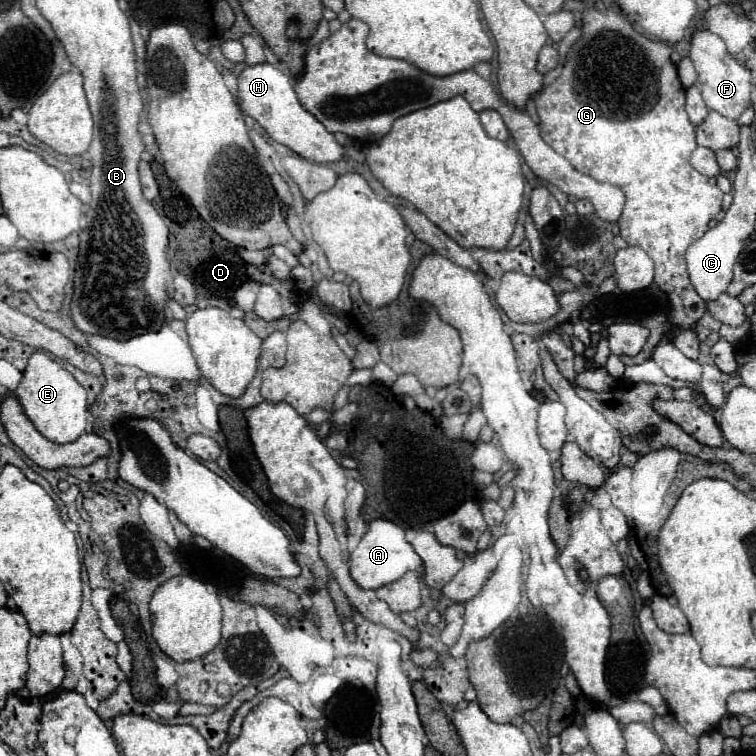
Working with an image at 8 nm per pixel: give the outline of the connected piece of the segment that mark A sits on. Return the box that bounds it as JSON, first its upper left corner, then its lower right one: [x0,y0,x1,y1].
[350,520,422,590]

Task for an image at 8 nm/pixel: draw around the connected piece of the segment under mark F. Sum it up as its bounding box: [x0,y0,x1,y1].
[690,30,750,118]

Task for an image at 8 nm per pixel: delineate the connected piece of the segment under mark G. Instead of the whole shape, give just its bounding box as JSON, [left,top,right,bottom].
[536,10,722,360]

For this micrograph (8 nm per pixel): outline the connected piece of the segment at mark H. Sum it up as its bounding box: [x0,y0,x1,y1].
[236,62,344,164]

